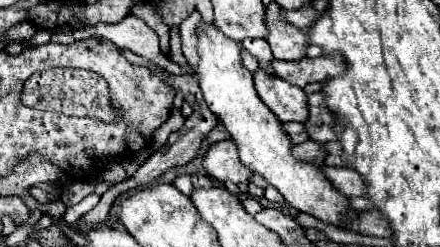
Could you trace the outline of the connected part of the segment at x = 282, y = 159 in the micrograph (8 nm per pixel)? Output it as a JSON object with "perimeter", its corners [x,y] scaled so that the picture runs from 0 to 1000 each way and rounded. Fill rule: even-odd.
{"perimeter":[[[455,77],[455,93],[445,101],[455,223],[445,255],[445,312],[477,449],[500,482],[500,498],[536,579],[545,652],[568,692],[595,709],[614,749],[623,749],[668,846],[705,862],[718,887],[759,911],[759,887],[768,887],[777,854],[795,846],[791,798],[768,789],[768,773],[759,773],[759,757],[741,741],[741,717],[723,676],[673,652],[659,628],[659,555],[641,530],[641,498],[627,482],[627,466],[614,457],[609,433],[591,409],[573,336],[573,296],[550,263],[545,182],[532,158],[518,158],[486,101],[486,85],[468,93],[464,77]]]}

